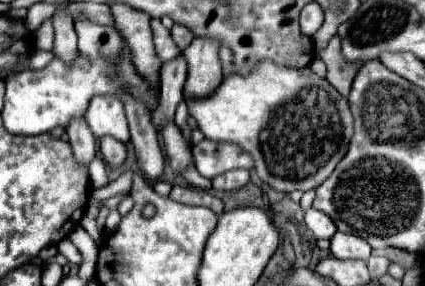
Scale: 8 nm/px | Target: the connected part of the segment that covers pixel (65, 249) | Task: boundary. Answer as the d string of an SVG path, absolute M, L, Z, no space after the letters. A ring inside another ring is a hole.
M69 238L61 240L61 242L57 244L57 250L59 250L59 254L63 254L69 262L73 262L73 264L81 264L81 254L79 254L79 250L71 244Z

